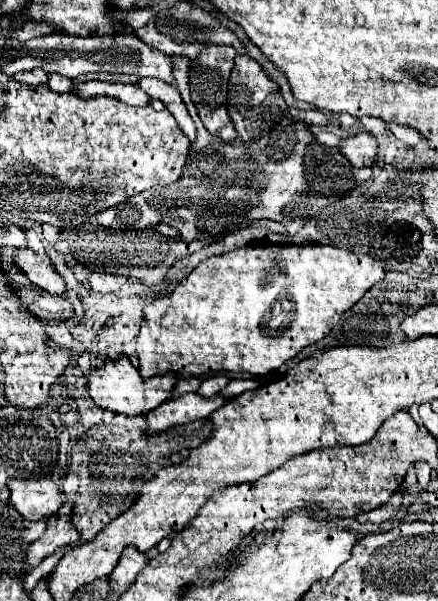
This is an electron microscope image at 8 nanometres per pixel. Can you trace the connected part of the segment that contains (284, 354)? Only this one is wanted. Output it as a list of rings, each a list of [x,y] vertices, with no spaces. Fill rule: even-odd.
[[[244,245],[230,253],[224,253],[218,257],[208,257],[202,263],[198,263],[198,267],[186,279],[182,279],[170,295],[160,297],[160,299],[152,301],[150,305],[146,305],[144,321],[140,325],[140,335],[136,337],[136,353],[138,353],[138,361],[140,361],[138,371],[140,371],[142,379],[154,377],[154,375],[166,375],[166,373],[176,373],[176,375],[188,373],[190,377],[210,377],[218,371],[232,371],[232,373],[242,371],[242,373],[250,373],[254,377],[272,375],[280,369],[280,365],[284,365],[286,361],[296,357],[304,347],[326,337],[338,323],[340,315],[344,311],[348,311],[354,303],[358,303],[362,299],[362,295],[374,283],[384,279],[384,275],[386,275],[386,271],[384,271],[384,263],[380,259],[372,259],[368,255],[354,255],[346,249],[338,249],[332,245]],[[354,259],[360,259],[358,267],[354,267]]]

